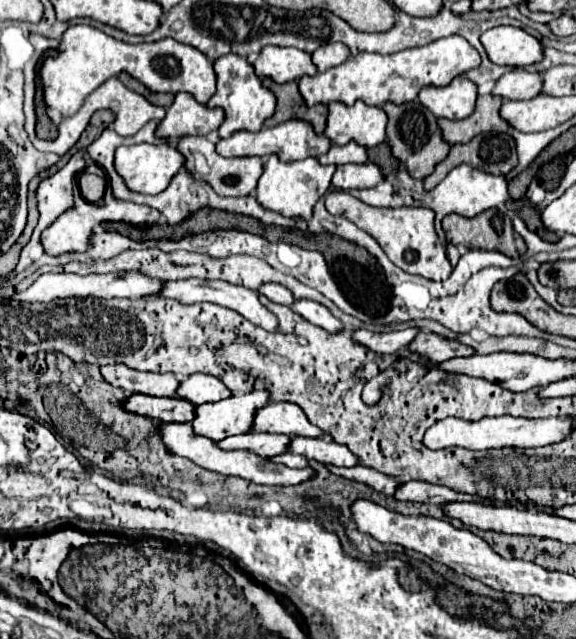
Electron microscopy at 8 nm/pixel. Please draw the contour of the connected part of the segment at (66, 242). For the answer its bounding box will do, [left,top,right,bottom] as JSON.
[41,186,159,256]

